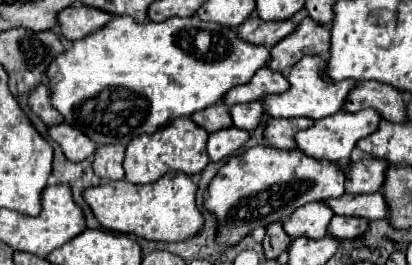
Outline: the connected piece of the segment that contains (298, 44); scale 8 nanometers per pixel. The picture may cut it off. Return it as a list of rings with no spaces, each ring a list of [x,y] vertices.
[[[302,18],[292,34],[282,38],[276,46],[270,48],[268,68],[286,74],[302,56],[316,54],[326,56],[330,48],[330,30],[316,24],[312,18]]]

